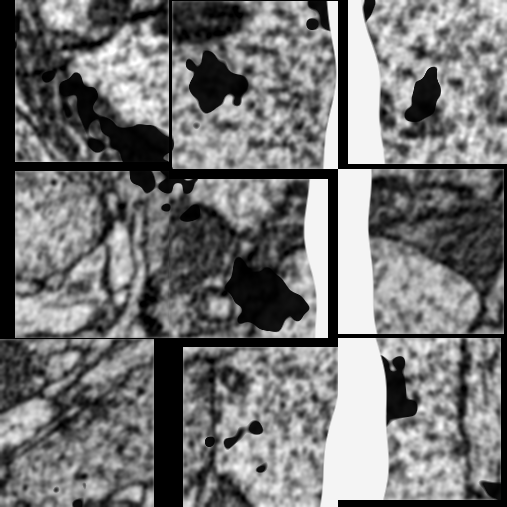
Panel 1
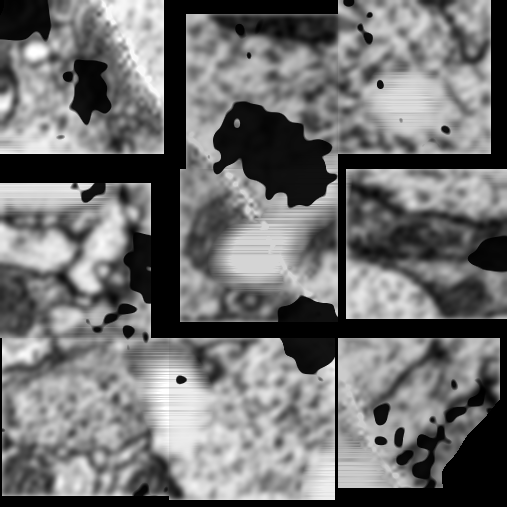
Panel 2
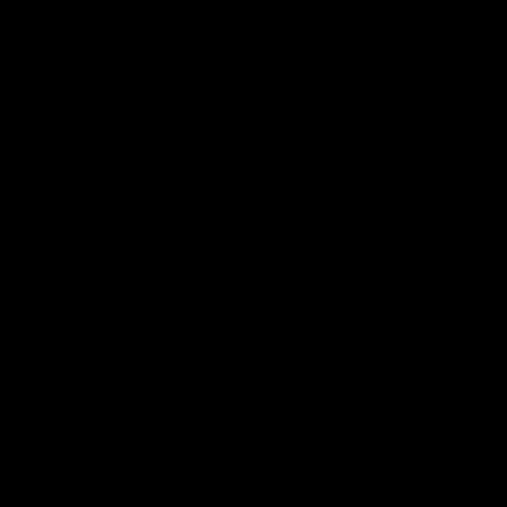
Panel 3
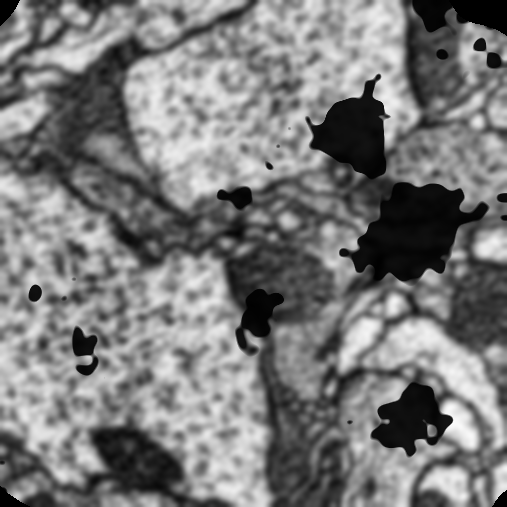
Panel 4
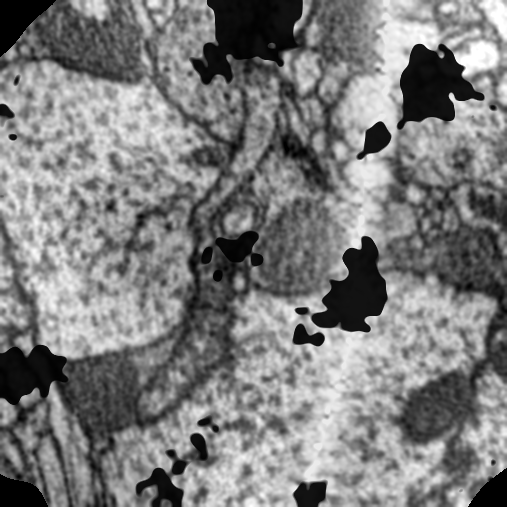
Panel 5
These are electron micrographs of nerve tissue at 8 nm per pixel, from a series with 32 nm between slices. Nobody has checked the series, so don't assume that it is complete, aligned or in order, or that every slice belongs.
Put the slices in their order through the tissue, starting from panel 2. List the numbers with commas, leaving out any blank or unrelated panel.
2, 4, 1, 5

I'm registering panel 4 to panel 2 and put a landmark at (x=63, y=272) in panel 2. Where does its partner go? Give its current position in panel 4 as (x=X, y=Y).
(x=413, y=316)

